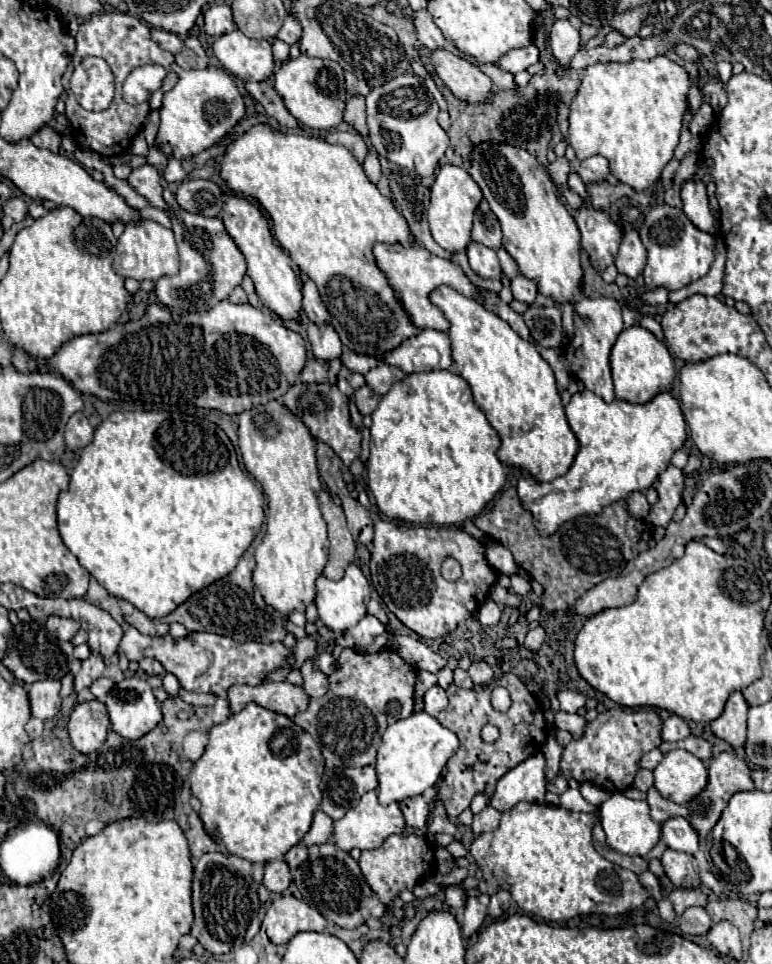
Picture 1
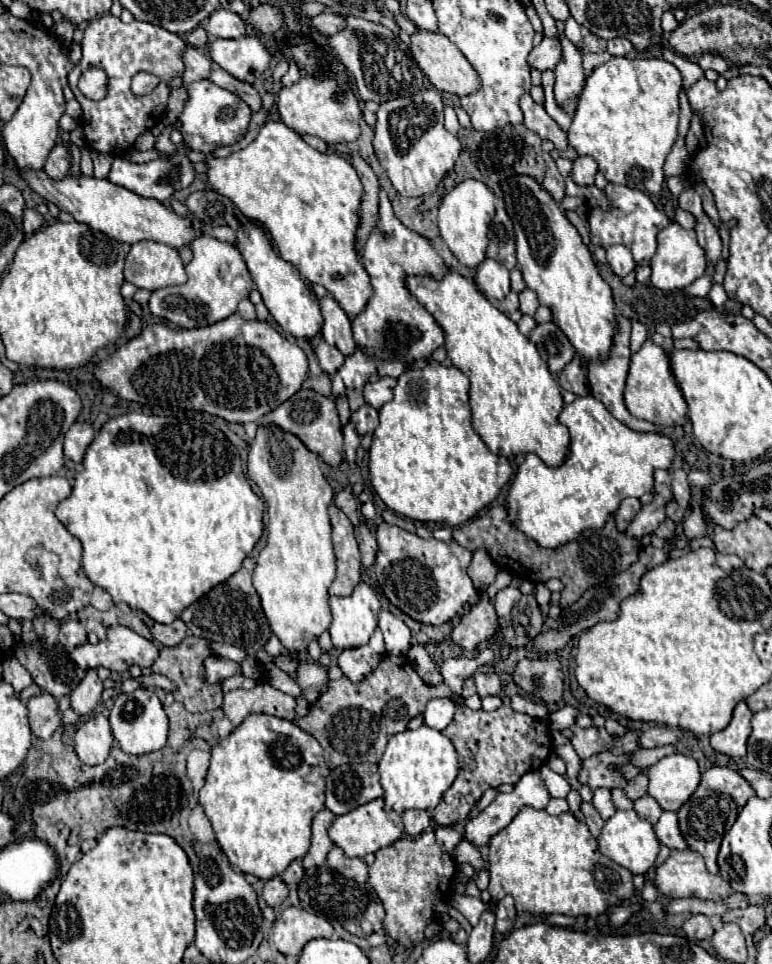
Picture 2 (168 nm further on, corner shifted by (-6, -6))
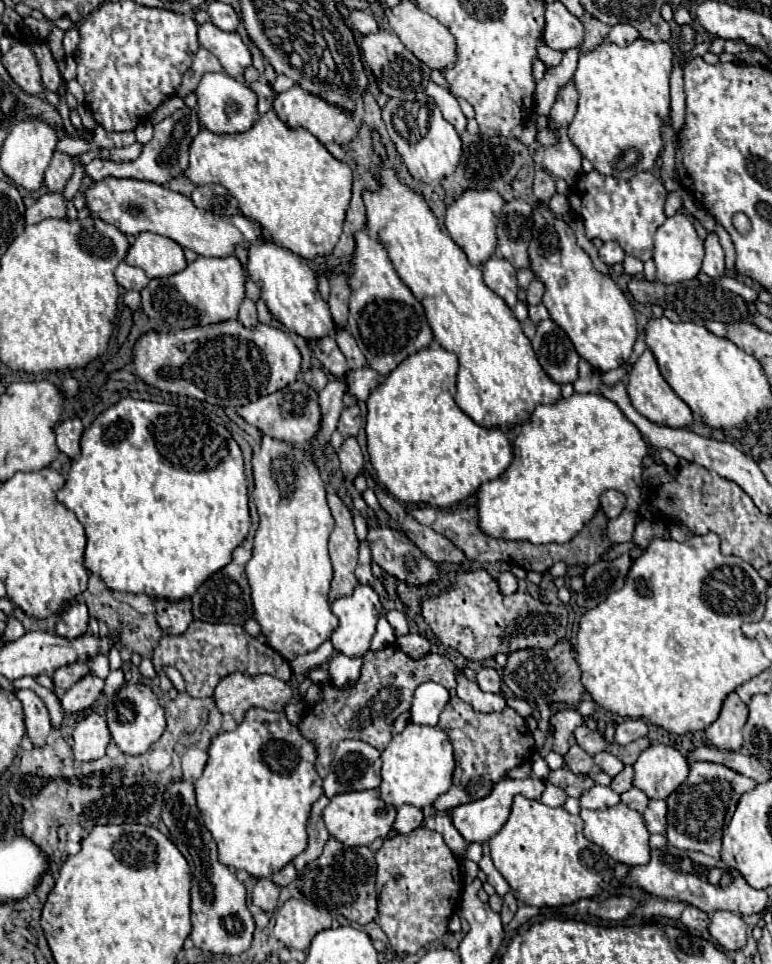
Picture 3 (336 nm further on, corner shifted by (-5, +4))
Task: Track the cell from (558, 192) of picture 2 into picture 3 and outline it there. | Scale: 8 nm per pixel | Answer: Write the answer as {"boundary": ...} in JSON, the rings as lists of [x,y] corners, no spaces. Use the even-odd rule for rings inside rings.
{"boundary":[[[537,169],[537,171],[535,171],[533,195],[535,195],[541,203],[547,203],[547,201],[555,195],[555,183],[553,183],[553,177],[551,177],[547,171],[543,171],[543,169]]]}

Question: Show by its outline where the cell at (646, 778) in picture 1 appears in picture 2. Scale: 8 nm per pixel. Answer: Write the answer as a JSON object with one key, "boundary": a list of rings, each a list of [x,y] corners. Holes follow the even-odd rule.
{"boundary":[[[644,773],[628,781],[628,785],[626,785],[626,795],[628,795],[632,801],[644,797],[646,793],[648,793],[648,777],[646,777]]]}

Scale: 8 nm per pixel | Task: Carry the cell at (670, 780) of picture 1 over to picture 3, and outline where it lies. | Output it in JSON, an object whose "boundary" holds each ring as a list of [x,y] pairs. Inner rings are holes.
{"boundary":[[[649,745],[633,765],[633,785],[649,799],[667,799],[689,773],[685,757],[671,745]]]}

